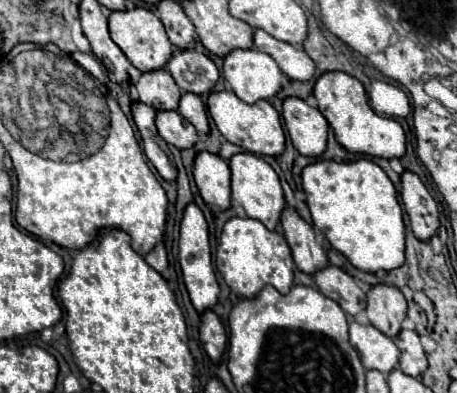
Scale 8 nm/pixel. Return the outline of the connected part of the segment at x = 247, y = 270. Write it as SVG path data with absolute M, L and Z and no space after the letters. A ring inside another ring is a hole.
M233 217L225 223L215 251L215 265L239 299L257 297L265 285L271 285L281 295L287 295L293 285L293 257L285 237L277 231L269 231L261 221L249 217Z

